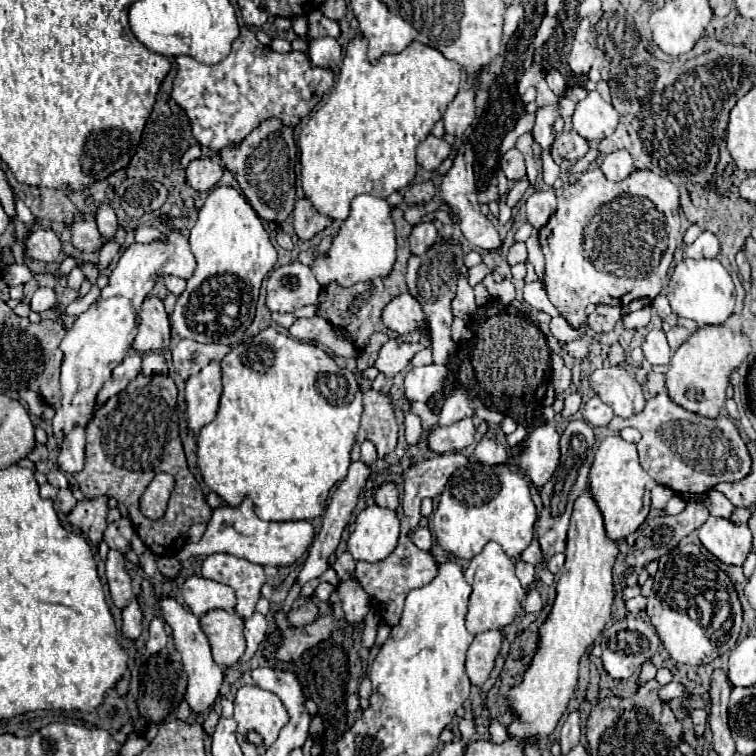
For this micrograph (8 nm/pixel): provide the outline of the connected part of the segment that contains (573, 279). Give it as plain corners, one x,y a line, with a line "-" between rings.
596,167
582,173
578,181
570,183
560,193
558,209
548,219
548,223
540,229
538,239
540,239
542,253
546,257
544,285
548,297
558,307
558,311
568,319
568,323
574,323
572,327
584,333
580,341
564,343
566,353
570,353
576,359
584,359
588,353
588,345
596,335
586,325
580,325
584,321
584,307
588,303
626,307
634,299
656,297
660,293
666,275
664,269
672,263
678,235
680,235
678,187
670,179
660,177
648,169
636,169
624,181
612,183

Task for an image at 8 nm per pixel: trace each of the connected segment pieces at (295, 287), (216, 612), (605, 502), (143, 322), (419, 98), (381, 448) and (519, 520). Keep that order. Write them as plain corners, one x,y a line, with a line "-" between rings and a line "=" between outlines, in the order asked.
300,261
276,267
270,273
266,287
266,305
270,311
294,313
304,305
314,305
322,291
312,269
=
212,609
212,611
208,611
208,613
204,613
204,615
200,617
200,625
202,625
202,629
204,629
204,633
206,633
208,641
210,641
212,655
214,655
214,661
216,661
218,665
222,665
222,667
232,665
232,663
236,663
236,661
244,655
246,639
244,639
244,633
242,633
244,621
242,621
240,615
228,613
228,611
224,611
224,609
=
610,435
600,443
596,459
590,469
588,487
592,499
596,501
602,513
606,535
612,541
628,537
642,525
642,521
650,511
650,491
654,485
656,481
638,463
638,453
634,443
624,441
620,435
=
147,297
140,311
138,335
132,343
136,351
156,351
170,345
170,321
161,299
=
354,37
348,43
338,81
330,93
330,99
302,125
298,137
300,165
302,165
302,189
312,205
332,219
344,221
348,217
350,201
356,195
370,193
386,199
390,193
408,187
416,175
416,147
424,141
438,119
442,119
446,107
460,89
462,71
456,61
446,59
438,49
412,41
404,51
382,55
376,63
368,63
368,41
=
374,389
366,391
362,423
360,423
356,441
360,443
366,439
372,439
378,455
384,457
396,447
396,433
398,433
398,425
394,419
390,397
=
470,459
468,465
460,467
450,477
450,481
446,483
446,487
438,499
438,507
434,511
434,533
436,533
440,547
446,553
456,555
460,559
472,559
474,555
478,555
482,551
482,547
488,541
496,541
508,557
520,557
520,553
530,545
530,541
534,537
534,523
536,523
536,507
532,503
528,483
520,475
510,473
506,465
488,467
474,459

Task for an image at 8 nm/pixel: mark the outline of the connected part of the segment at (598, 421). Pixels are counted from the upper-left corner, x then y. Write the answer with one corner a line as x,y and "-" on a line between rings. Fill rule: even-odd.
592,397
584,403
584,419
594,427
606,427
614,417
614,411
602,403
598,397

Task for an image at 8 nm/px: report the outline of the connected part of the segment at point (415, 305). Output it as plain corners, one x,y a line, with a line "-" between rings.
404,293
404,295
394,297
384,307
382,319
386,327
392,329
394,333
406,335
406,333
416,331
424,323
424,311
422,311
422,305
410,293

